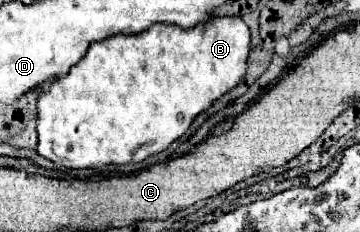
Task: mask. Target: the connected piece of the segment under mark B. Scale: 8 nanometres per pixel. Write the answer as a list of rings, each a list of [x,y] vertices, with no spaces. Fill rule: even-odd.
[[[214,18],[210,20],[206,26],[196,26],[196,28],[188,28],[182,30],[178,26],[168,26],[168,24],[154,24],[150,30],[142,32],[142,34],[134,34],[134,36],[124,36],[124,34],[116,34],[110,38],[104,38],[100,42],[90,44],[86,56],[74,64],[74,68],[70,68],[70,72],[58,80],[52,82],[48,92],[42,92],[38,98],[38,154],[52,160],[54,164],[62,166],[62,168],[70,168],[70,170],[80,170],[80,168],[100,168],[106,164],[130,164],[130,162],[142,162],[144,158],[158,154],[162,150],[166,150],[174,140],[182,138],[184,132],[190,128],[190,124],[194,122],[194,118],[208,110],[218,98],[222,98],[226,92],[230,92],[232,88],[236,88],[244,74],[246,74],[246,62],[248,62],[248,54],[250,54],[250,30],[248,26],[242,22],[242,18]]]

